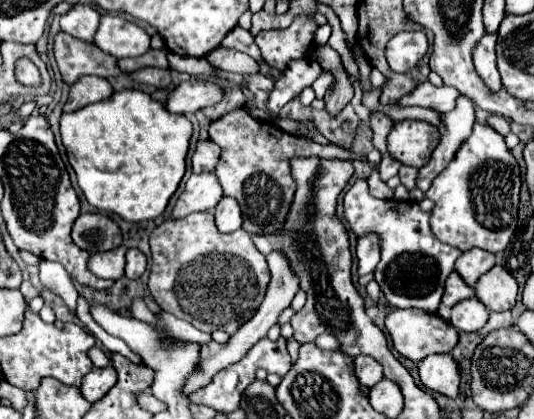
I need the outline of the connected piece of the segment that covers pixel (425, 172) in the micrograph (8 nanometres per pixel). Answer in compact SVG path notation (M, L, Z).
M459 97L457 107L443 115L443 123L439 125L441 141L439 141L437 149L433 151L431 161L425 167L419 169L417 187L421 191L427 191L433 177L437 177L449 165L449 161L455 157L457 149L469 137L469 133L473 129L473 123L475 123L473 103L467 97Z

